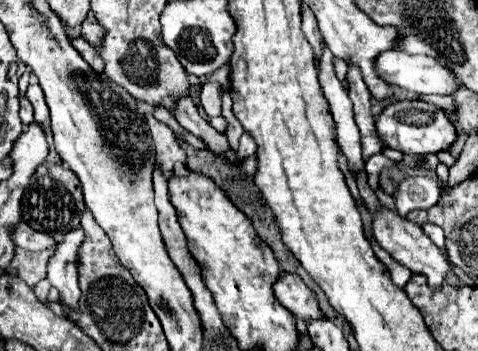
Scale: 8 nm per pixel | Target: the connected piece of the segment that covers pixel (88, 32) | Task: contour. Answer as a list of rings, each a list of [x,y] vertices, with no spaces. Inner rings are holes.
[[[94,12],[88,14],[88,18],[82,22],[82,36],[92,44],[92,46],[100,46],[102,38],[104,38],[104,28],[98,24],[98,20],[94,18]]]

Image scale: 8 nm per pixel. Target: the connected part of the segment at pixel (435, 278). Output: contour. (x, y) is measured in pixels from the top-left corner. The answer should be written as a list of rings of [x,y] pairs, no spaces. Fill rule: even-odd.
[[[386,206],[370,212],[370,216],[372,216],[372,236],[378,242],[378,246],[384,248],[388,254],[392,254],[392,258],[396,258],[400,264],[404,264],[412,272],[424,274],[428,278],[430,288],[438,288],[440,282],[444,280],[446,272],[452,272],[444,252],[422,232],[422,228],[418,224],[410,224],[408,220],[400,218],[400,214],[396,210],[390,210]]]

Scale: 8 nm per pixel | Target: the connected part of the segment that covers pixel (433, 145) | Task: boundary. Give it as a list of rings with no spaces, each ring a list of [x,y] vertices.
[[[406,100],[406,102],[392,102],[376,120],[376,130],[380,140],[394,150],[404,154],[438,154],[442,150],[450,150],[456,142],[458,132],[454,124],[448,120],[446,112],[436,108],[434,104],[420,102],[420,100]]]

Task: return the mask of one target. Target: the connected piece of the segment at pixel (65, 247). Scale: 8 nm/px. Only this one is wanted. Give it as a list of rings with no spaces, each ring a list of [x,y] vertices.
[[[76,228],[56,244],[54,254],[48,260],[48,280],[60,292],[60,298],[66,306],[76,308],[80,288],[78,288],[78,266],[80,266],[80,246],[84,242],[85,232]]]

